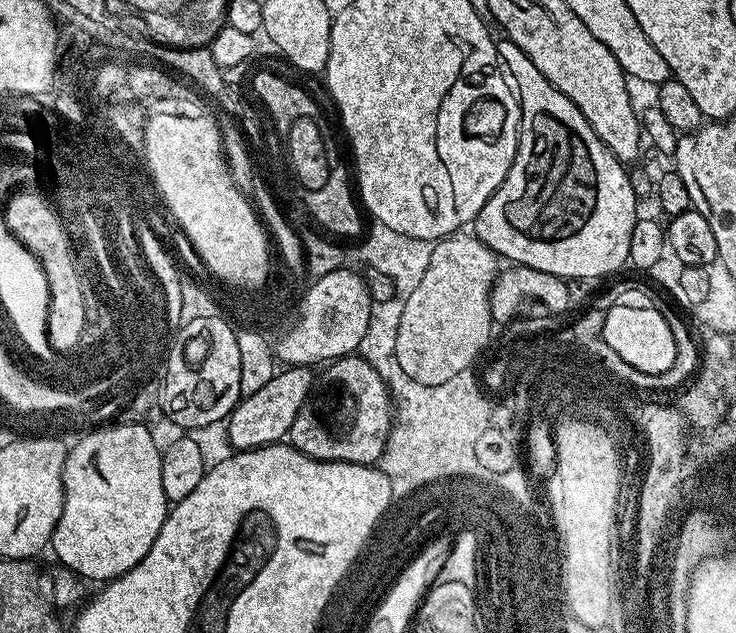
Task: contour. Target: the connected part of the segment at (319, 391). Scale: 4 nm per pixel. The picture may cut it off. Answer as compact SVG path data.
M341 356L339 360L331 361L323 369L325 372L321 376L319 373L315 377L312 395L304 403L302 410L298 410L298 418L294 418L290 433L292 447L302 454L315 460L337 460L361 466L369 466L368 464L385 455L386 445L394 432L394 399L387 382L379 376L376 364L361 356Z

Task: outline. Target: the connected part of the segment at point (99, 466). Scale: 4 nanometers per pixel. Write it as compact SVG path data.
M123 422L113 423L111 426L100 426L95 430L89 431L87 434L81 435L75 441L76 445L68 448L68 457L64 463L64 505L62 506L62 514L56 523L56 529L52 535L51 551L56 551L56 556L60 559L59 563L63 567L75 572L77 576L85 581L100 580L99 582L107 582L116 579L124 572L129 572L135 564L142 562L142 558L150 550L150 546L154 546L154 538L158 538L158 530L162 530L162 522L168 516L170 507L166 494L162 490L162 462L160 461L161 451L155 445L152 437L151 427L143 424L125 424Z

